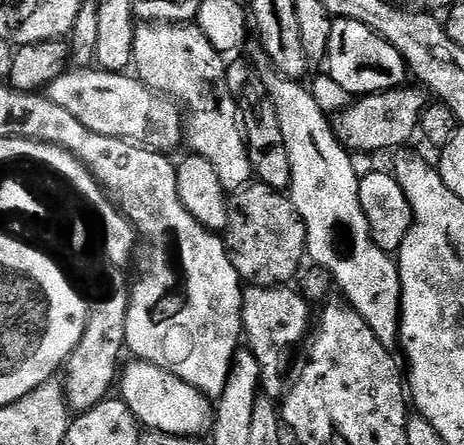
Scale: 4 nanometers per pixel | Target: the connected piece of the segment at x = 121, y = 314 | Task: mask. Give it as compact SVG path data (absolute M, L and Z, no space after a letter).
M113 292L99 298L95 303L95 306L93 304L89 308L84 335L64 367L65 373L68 371L63 382L66 402L76 413L90 410L111 394L109 391L113 383L115 386L118 377L118 359L125 346L129 293Z

